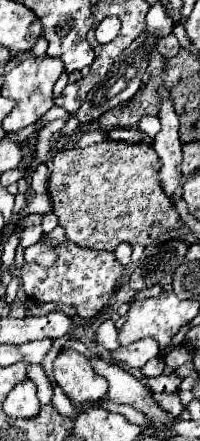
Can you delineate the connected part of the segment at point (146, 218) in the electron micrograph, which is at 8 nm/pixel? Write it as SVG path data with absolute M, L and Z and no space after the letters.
M107 139L85 149L57 153L47 191L53 201L53 213L57 215L59 225L65 229L67 241L81 247L115 251L115 247L121 243L151 245L157 243L159 235L181 227L181 217L177 209L159 185L159 157L155 157L155 149L151 149L151 143L125 143Z

